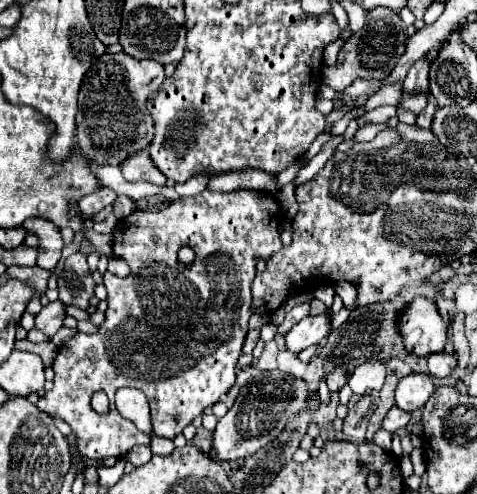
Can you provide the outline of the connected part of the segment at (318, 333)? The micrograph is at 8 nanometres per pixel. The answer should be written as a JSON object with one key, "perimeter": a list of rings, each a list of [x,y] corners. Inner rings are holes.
{"perimeter":[[[328,313],[318,317],[304,317],[286,333],[286,349],[300,353],[310,345],[320,343],[328,335]]]}

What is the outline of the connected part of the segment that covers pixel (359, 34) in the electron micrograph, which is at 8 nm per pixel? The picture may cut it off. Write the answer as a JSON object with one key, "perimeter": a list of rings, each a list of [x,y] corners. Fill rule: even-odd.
{"perimeter":[[[374,7],[368,11],[366,25],[356,31],[342,47],[338,53],[338,63],[334,67],[324,67],[322,81],[336,91],[344,91],[344,87],[352,85],[358,77],[366,79],[384,79],[388,71],[396,65],[400,55],[404,53],[404,41],[406,41],[406,31],[404,23],[398,13],[394,13],[388,7]]]}

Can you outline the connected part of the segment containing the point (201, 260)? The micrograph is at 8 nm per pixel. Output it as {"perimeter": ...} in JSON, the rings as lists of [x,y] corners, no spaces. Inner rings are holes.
{"perimeter":[[[202,191],[196,197],[186,197],[170,203],[160,211],[134,211],[126,219],[120,219],[114,237],[114,255],[130,265],[130,275],[120,279],[112,273],[104,275],[108,291],[106,321],[96,335],[76,333],[66,341],[54,359],[54,387],[36,403],[40,411],[60,417],[72,427],[78,449],[88,459],[124,457],[132,447],[150,443],[150,435],[136,429],[130,419],[122,419],[114,405],[114,393],[120,387],[142,389],[150,401],[154,435],[174,439],[186,425],[190,425],[202,411],[218,403],[236,379],[236,361],[242,353],[242,343],[248,333],[248,319],[252,315],[252,281],[256,275],[256,259],[268,259],[274,251],[280,251],[282,241],[278,227],[284,221],[282,209],[276,199],[264,191],[234,191],[214,193]],[[180,247],[192,247],[196,251],[194,265],[182,265],[178,261]],[[96,391],[104,391],[110,399],[110,413],[98,415],[90,399]]]}

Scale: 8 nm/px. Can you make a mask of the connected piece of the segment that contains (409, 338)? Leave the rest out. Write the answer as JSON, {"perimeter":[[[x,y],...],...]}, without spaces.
{"perimeter":[[[418,295],[398,313],[398,333],[410,355],[428,357],[444,351],[448,325],[438,313],[436,303]]]}

